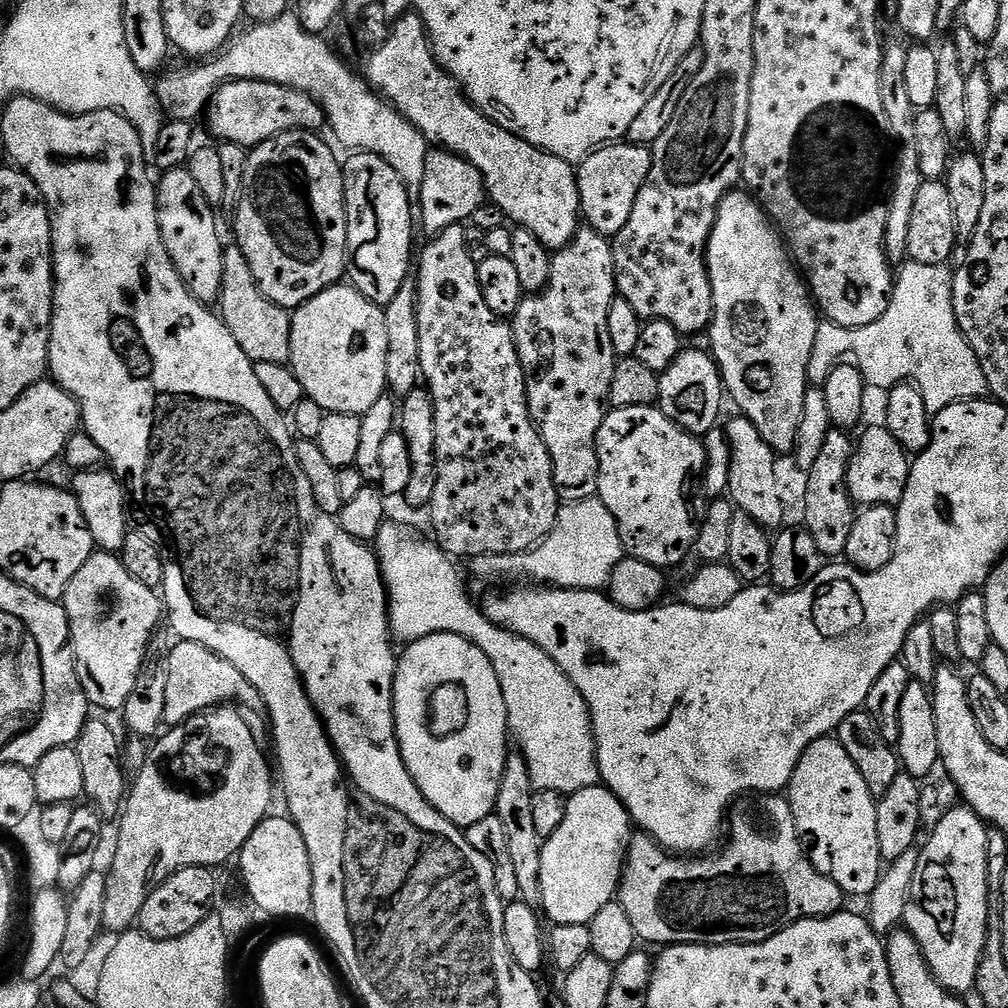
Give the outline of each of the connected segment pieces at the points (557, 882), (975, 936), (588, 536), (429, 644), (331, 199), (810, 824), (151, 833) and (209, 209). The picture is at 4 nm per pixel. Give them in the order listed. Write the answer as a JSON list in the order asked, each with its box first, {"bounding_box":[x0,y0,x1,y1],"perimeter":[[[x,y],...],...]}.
[{"bounding_box":[540,787,634,925],"perimeter":[[[606,787],[583,788],[567,801],[562,826],[543,841],[540,904],[553,925],[587,925],[617,895],[634,825],[620,799]]]},{"bounding_box":[902,807,990,994],"perimeter":[[[949,807],[945,811],[942,822],[938,822],[936,827],[931,829],[929,836],[932,837],[929,838],[928,845],[919,849],[918,866],[914,871],[913,884],[910,886],[902,921],[903,927],[916,940],[929,970],[932,971],[932,977],[953,994],[971,993],[976,987],[978,962],[986,946],[990,907],[988,859],[986,858],[989,829],[971,808],[959,807]]]},{"bounding_box":[471,496,626,591],"perimeter":[[[598,496],[588,500],[575,501],[563,505],[556,519],[554,530],[550,532],[543,543],[537,545],[529,552],[520,552],[518,555],[490,555],[480,556],[471,561],[472,572],[480,580],[512,580],[508,582],[531,582],[536,586],[549,588],[590,589],[599,591],[603,589],[617,562],[625,559],[626,549],[621,542],[620,531],[613,515]]]},{"bounding_box":[392,634,510,828],"perimeter":[[[430,634],[407,645],[403,651],[396,662],[392,687],[392,713],[402,762],[434,810],[442,813],[457,828],[469,828],[474,822],[482,822],[482,818],[495,813],[502,770],[510,754],[506,698],[502,686],[498,686],[498,674],[494,674],[490,658],[486,658],[471,640],[458,634]]]},{"bounding_box":[234,130,348,310],"perimeter":[[[303,130],[284,132],[281,136],[262,142],[256,148],[251,149],[246,162],[240,198],[234,205],[234,211],[236,211],[235,247],[240,248],[242,254],[246,254],[246,262],[250,262],[250,270],[254,274],[262,294],[266,298],[270,298],[270,302],[289,310],[299,308],[301,304],[305,304],[310,298],[322,294],[322,290],[331,288],[333,284],[341,283],[348,262],[348,215],[346,214],[346,202],[344,201],[344,170],[341,161],[339,159],[336,161],[336,156],[332,153],[333,145],[331,143],[328,145],[326,141],[319,140],[320,138],[317,133]]]},{"bounding_box":[786,738,882,897],"perimeter":[[[834,738],[815,740],[802,754],[798,766],[786,789],[786,799],[792,807],[796,829],[806,845],[812,864],[826,878],[833,880],[844,891],[845,897],[871,897],[882,875],[882,861],[878,850],[878,822],[876,821],[877,801],[870,794],[858,766],[850,759],[850,754]]]},{"bounding_box":[102,706,274,933],"perimeter":[[[220,706],[201,712],[184,724],[169,727],[168,733],[165,731],[149,747],[148,757],[135,773],[136,781],[133,784],[131,781],[130,791],[122,805],[116,853],[112,856],[112,865],[106,868],[108,881],[102,918],[109,933],[129,931],[139,921],[146,898],[150,898],[150,894],[178,870],[212,868],[226,863],[231,856],[232,859],[239,857],[246,838],[250,838],[250,834],[254,834],[256,827],[269,815],[274,772],[269,761],[268,764],[264,761],[264,752],[252,728],[239,711],[243,712],[236,706]]]},{"bounding_box":[156,167,225,305],"perimeter":[[[187,167],[175,168],[159,177],[156,184],[156,209],[162,242],[182,282],[194,299],[202,304],[215,305],[219,301],[222,288],[225,245],[220,244],[216,216],[212,213],[215,212],[213,205],[206,202],[202,190],[198,190],[198,182],[194,182],[194,174],[190,174]]]}]

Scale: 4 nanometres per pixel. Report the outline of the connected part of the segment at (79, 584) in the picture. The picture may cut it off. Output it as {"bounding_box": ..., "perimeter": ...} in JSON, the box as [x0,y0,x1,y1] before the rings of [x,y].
{"bounding_box":[62,550,161,713],"perimeter":[[[96,550],[86,566],[82,566],[82,570],[70,578],[70,586],[66,586],[62,603],[68,615],[68,629],[72,635],[70,647],[72,655],[76,657],[76,673],[89,705],[93,709],[105,708],[108,712],[119,713],[126,698],[130,698],[134,691],[134,682],[138,678],[138,670],[142,670],[146,646],[161,627],[161,597],[153,589],[142,586],[138,578],[134,578],[134,574],[130,574],[130,570],[126,570],[120,561],[119,555]]]}

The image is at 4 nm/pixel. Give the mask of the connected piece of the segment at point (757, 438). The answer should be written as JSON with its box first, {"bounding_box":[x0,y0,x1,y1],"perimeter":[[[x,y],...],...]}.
{"bounding_box":[726,418,784,530],"perimeter":[[[737,418],[730,421],[726,435],[732,451],[727,495],[739,511],[750,514],[750,518],[757,520],[766,530],[779,529],[784,523],[784,510],[778,498],[777,479],[774,478],[777,453],[764,441],[762,434],[758,434],[758,426],[749,420]]]}

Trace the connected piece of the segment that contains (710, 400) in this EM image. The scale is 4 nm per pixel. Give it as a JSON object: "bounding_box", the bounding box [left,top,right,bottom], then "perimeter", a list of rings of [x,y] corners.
{"bounding_box":[660,349,726,438],"perimeter":[[[698,349],[681,350],[678,358],[666,371],[660,373],[660,411],[666,414],[682,430],[702,438],[712,428],[717,427],[720,407],[726,404],[726,389],[720,376],[720,367],[707,351]]]}

